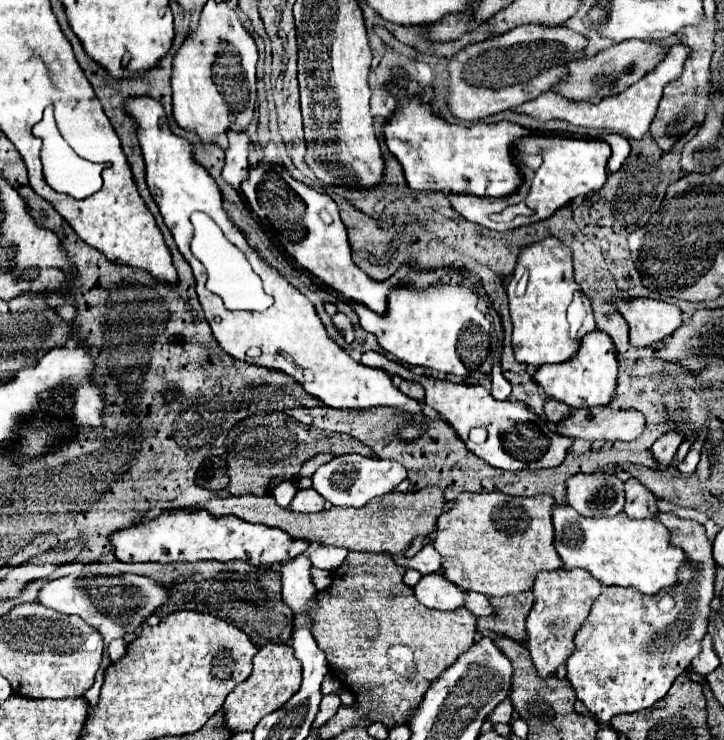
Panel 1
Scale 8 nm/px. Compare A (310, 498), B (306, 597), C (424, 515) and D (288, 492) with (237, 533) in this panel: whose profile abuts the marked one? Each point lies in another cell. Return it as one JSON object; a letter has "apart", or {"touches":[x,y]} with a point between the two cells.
{"A":"apart","B":{"touches":[297,556]},"C":{"touches":[252,522]},"D":"apart"}

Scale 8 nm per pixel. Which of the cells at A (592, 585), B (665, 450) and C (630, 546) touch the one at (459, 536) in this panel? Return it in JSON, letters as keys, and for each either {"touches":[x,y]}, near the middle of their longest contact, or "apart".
{"A":{"touches":[542,571]},"B":"apart","C":{"touches":[553,536]}}

